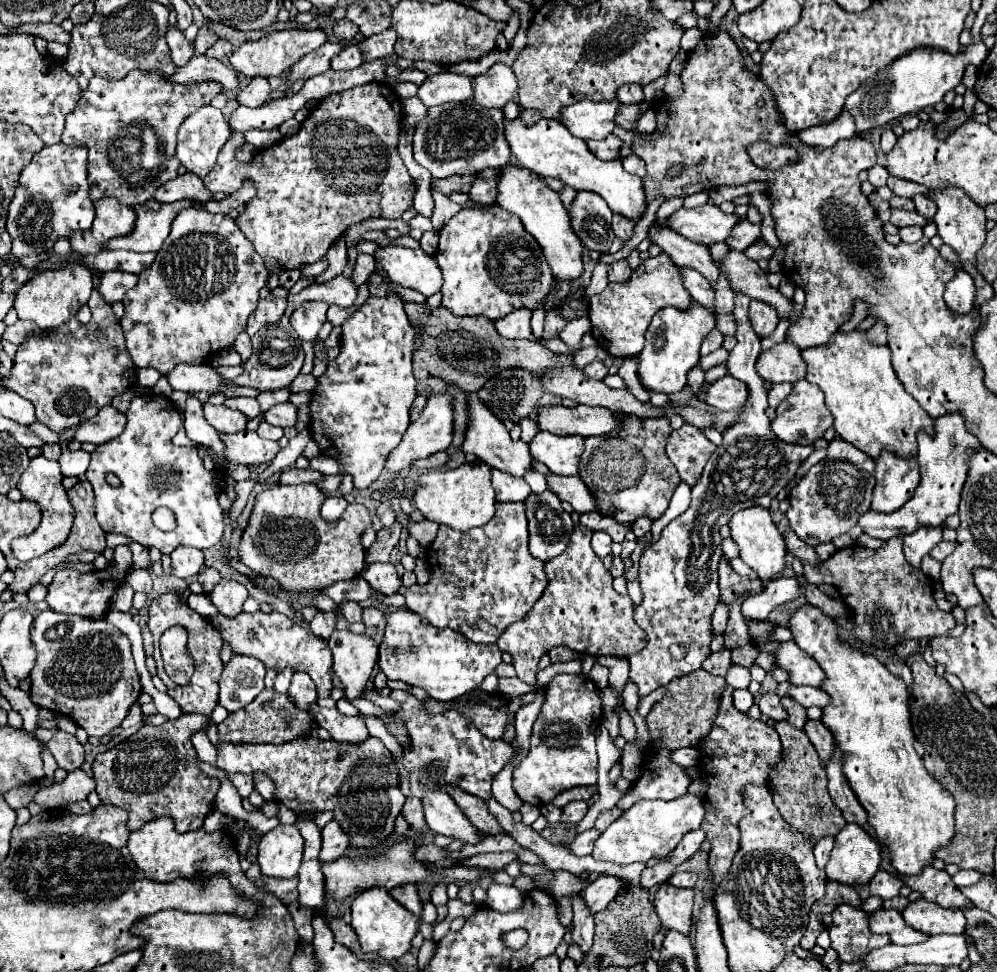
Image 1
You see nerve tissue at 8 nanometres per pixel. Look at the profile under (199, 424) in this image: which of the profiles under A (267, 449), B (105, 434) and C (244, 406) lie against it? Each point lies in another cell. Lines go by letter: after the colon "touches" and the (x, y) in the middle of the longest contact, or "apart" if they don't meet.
A: touches (224, 447)
B: apart
C: apart

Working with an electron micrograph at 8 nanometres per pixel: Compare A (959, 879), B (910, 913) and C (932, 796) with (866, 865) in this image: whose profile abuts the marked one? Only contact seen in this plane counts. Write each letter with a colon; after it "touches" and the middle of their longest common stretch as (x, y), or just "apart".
A: apart
B: apart
C: touches (878, 842)

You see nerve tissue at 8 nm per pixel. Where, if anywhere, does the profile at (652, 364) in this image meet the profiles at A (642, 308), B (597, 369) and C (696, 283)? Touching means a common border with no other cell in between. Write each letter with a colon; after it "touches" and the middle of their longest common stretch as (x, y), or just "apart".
A: touches (655, 314)
B: apart
C: touches (704, 307)

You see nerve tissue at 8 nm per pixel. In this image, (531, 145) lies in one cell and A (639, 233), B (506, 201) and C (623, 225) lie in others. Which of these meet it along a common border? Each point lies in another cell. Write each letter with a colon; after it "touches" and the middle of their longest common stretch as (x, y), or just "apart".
A: touches (643, 214)
B: touches (527, 168)
C: touches (624, 217)

